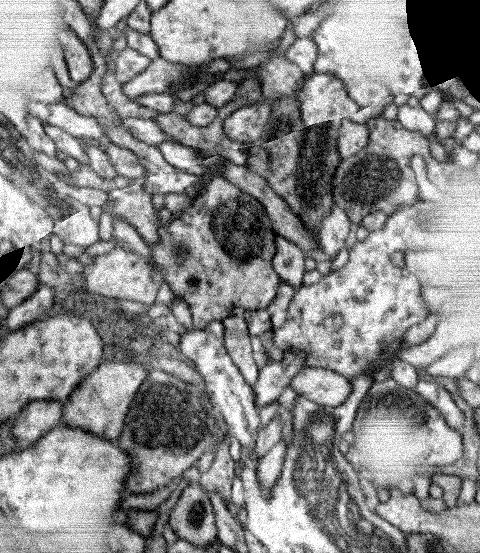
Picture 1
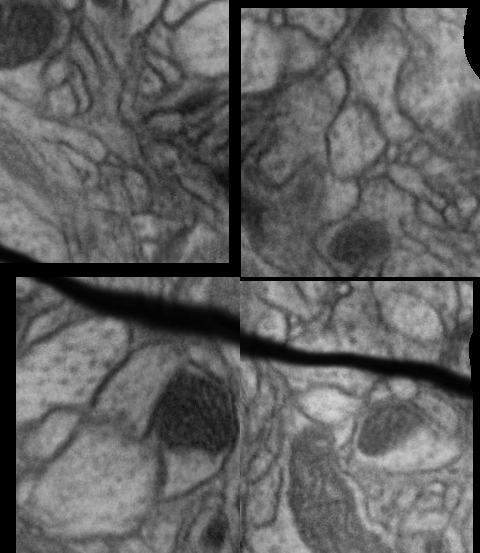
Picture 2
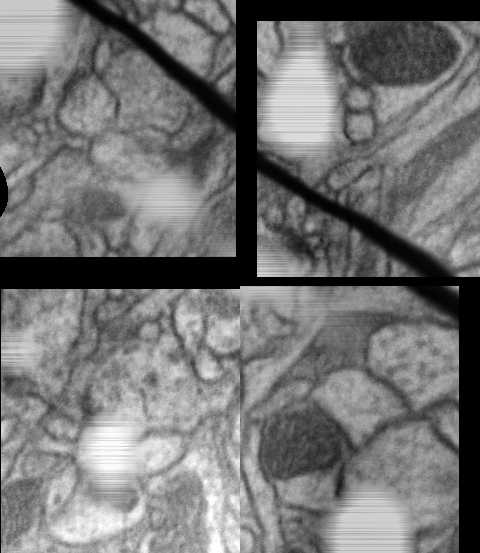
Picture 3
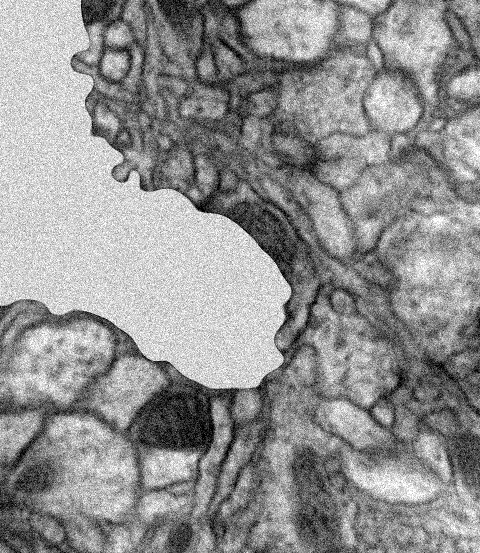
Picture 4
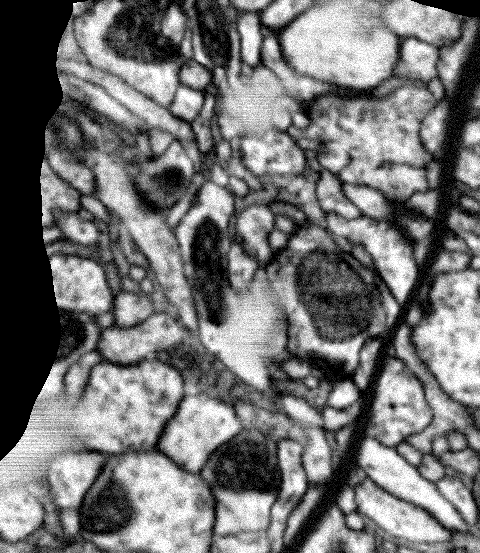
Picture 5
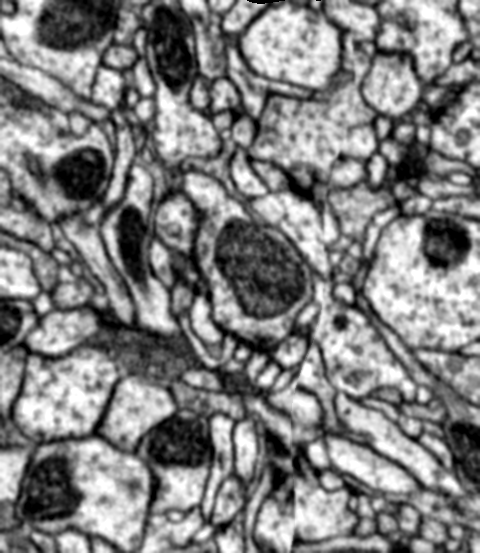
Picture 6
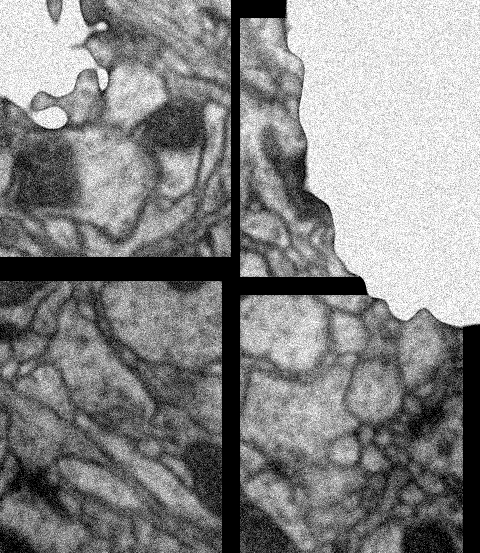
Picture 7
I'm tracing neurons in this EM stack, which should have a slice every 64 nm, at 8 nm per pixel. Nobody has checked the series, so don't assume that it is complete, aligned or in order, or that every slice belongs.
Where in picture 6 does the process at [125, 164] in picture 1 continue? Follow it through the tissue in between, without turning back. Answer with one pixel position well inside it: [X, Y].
[175, 225]

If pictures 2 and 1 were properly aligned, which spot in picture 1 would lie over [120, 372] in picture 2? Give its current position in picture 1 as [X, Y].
[94, 376]

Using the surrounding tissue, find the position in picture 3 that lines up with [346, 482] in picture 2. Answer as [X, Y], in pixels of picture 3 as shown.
[154, 533]

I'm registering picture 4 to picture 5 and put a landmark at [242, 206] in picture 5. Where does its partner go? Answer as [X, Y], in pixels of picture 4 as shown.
[166, 161]

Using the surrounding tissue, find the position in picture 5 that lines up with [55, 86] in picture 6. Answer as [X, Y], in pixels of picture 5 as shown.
[134, 98]

